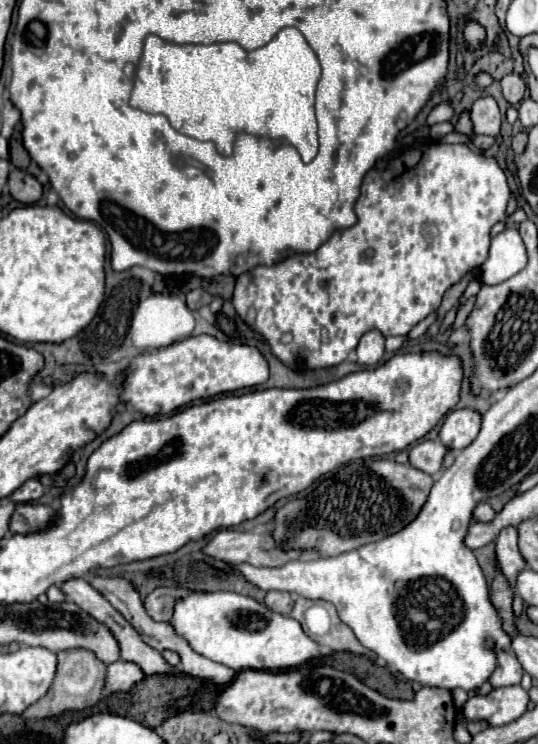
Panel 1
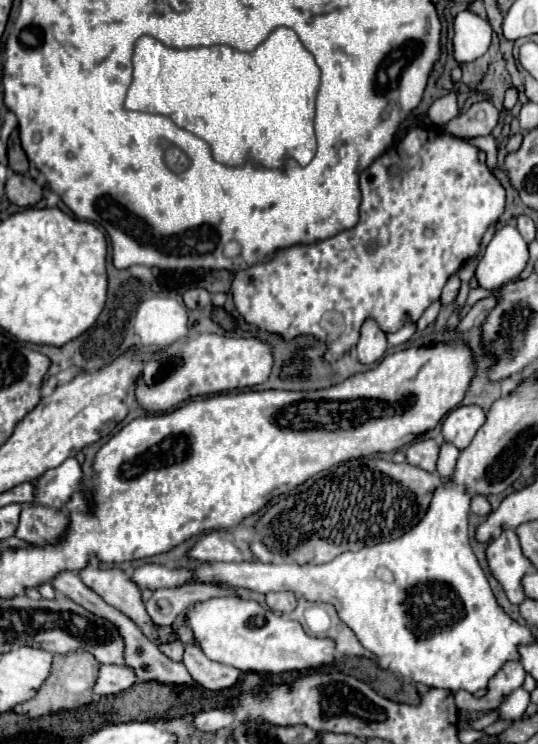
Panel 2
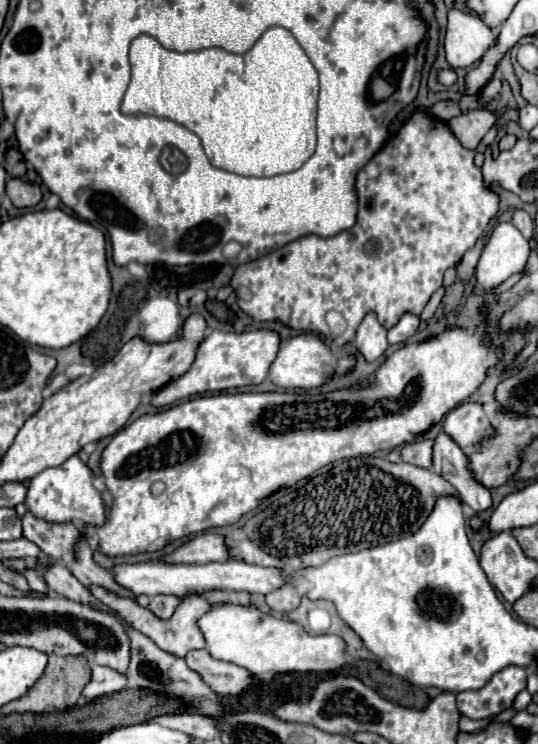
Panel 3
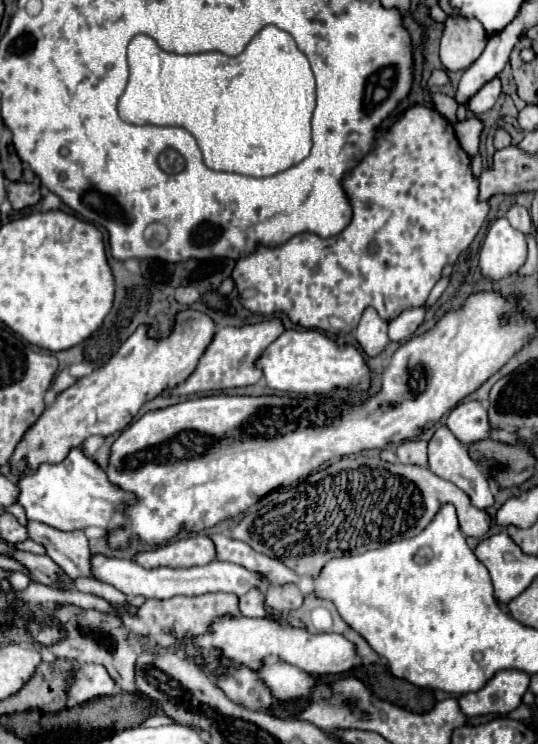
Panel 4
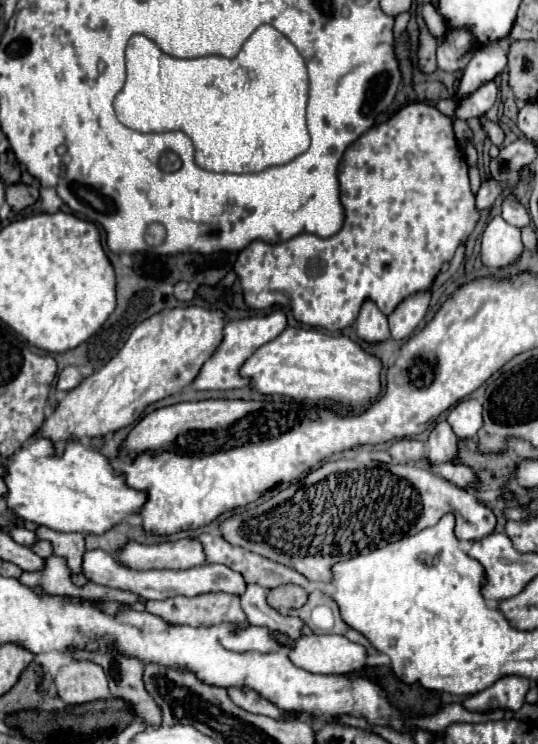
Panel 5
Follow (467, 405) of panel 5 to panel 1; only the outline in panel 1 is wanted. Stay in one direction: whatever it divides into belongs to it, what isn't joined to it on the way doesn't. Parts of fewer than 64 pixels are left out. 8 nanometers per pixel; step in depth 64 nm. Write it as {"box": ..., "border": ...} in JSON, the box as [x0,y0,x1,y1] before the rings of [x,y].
{"box":[440,410,480,450],"border":[[[454,410],[444,418],[444,424],[440,428],[440,440],[448,450],[462,450],[478,436],[478,430],[480,414],[476,410]]]}

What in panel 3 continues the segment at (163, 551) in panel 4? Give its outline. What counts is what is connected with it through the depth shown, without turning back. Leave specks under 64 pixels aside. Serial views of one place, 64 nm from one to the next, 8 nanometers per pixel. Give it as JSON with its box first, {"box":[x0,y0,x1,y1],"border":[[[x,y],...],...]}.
{"box":[168,534,232,564],"border":[[[200,534],[192,538],[190,542],[182,544],[178,550],[174,550],[168,560],[174,564],[208,564],[208,562],[226,562],[232,556],[228,556],[228,544],[222,534]]]}

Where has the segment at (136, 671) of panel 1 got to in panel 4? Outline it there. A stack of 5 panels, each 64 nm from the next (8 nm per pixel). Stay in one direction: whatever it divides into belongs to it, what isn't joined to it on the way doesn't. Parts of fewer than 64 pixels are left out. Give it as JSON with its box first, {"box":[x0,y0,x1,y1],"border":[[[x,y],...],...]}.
{"box":[68,664,120,706],"border":[[[98,664],[80,666],[74,672],[74,678],[76,678],[76,682],[68,690],[72,706],[88,702],[96,696],[112,696],[120,690],[120,688],[116,688],[116,682],[112,680],[112,676],[108,676],[108,670]]]}

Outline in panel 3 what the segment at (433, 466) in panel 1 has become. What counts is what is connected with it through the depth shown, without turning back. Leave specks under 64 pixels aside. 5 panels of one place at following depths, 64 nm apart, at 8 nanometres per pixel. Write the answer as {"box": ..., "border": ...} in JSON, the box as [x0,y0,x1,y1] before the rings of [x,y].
{"box":[402,440,434,468],"border":[[[418,440],[402,448],[402,460],[420,468],[432,468],[432,444],[434,440]]]}

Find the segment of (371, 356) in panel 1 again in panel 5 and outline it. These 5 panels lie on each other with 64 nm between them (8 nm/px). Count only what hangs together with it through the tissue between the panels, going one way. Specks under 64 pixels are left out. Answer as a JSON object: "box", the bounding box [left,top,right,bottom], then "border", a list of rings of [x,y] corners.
{"box":[356,300,390,344],"border":[[[366,300],[362,304],[360,316],[356,320],[356,334],[368,342],[368,344],[376,344],[376,342],[384,342],[390,338],[388,332],[388,318],[376,308],[374,302]]]}

